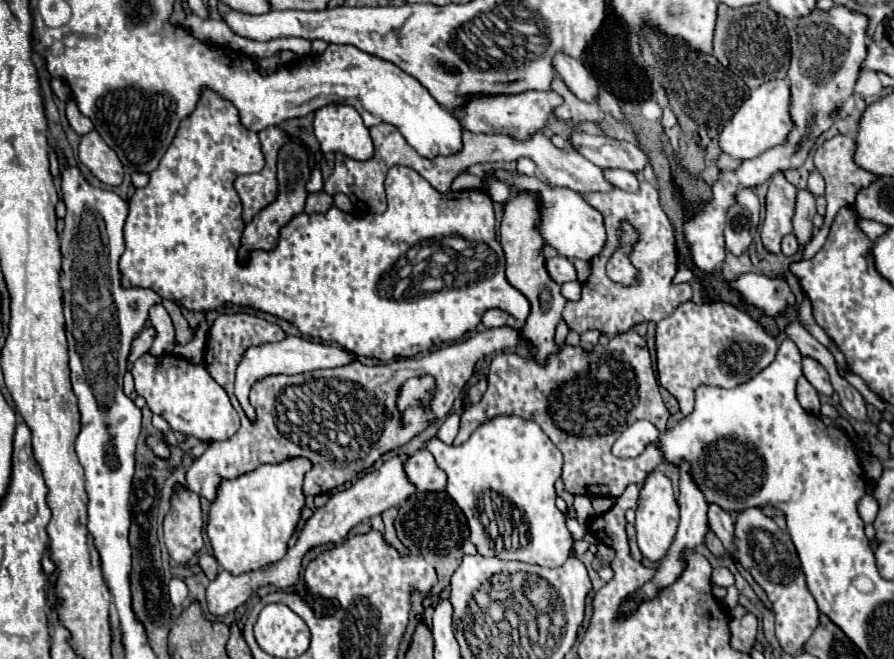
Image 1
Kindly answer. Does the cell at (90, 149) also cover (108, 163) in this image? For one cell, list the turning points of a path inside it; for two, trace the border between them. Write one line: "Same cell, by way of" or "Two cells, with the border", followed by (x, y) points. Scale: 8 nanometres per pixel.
Same cell, by way of (99, 154)

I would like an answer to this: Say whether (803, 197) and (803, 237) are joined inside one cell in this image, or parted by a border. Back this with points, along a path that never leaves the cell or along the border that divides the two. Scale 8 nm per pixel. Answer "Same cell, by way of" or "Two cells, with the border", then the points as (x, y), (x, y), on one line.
Same cell, by way of (798, 217)

